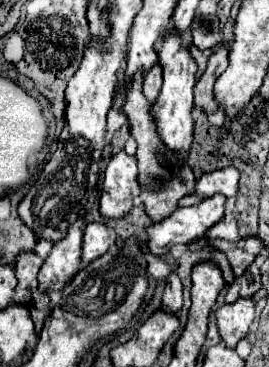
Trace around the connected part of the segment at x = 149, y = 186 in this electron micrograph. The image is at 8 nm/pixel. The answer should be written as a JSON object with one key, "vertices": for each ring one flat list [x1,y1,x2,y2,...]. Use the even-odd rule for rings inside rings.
{"vertices":[[137,74,137,78,133,78,133,86,129,86,129,94,125,96,123,112,127,114,131,136,137,140,137,154,135,156,139,162,141,202,143,202,145,212,151,218,151,222,161,222,177,210,177,202,181,198,193,194,195,176,193,176,193,170,187,166,187,162,177,158,177,154,173,154,173,150,169,150,165,146,165,142,161,142,161,136,157,136,157,126,153,126,153,114,149,114,151,104,141,94,143,76,145,74]]}

